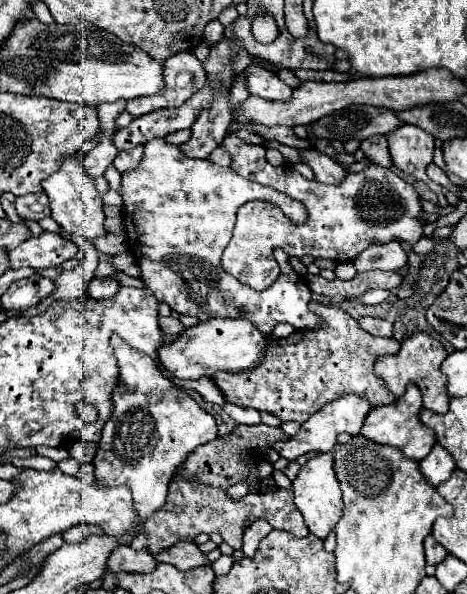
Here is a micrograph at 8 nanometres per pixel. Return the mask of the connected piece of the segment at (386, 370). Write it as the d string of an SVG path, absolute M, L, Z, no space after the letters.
M414 332L410 334L404 342L402 342L402 348L398 354L392 354L392 356L380 356L376 360L376 374L380 378L384 378L386 386L390 388L390 392L394 396L402 396L404 390L406 390L406 384L408 382L414 382L420 390L422 390L422 396L424 396L424 408L428 410L434 410L438 414L444 414L448 412L448 402L450 402L450 396L446 392L446 376L440 372L440 364L442 360L448 356L448 352L444 350L444 346L432 338L430 334L426 332Z

